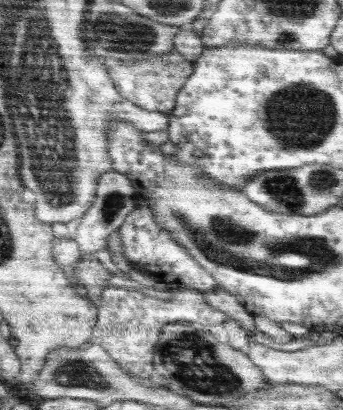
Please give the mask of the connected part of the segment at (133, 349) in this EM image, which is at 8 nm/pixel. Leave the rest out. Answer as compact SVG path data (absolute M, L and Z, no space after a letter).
M109 287L105 289L98 306L97 335L95 339L103 346L111 358L127 372L147 379L153 369L153 347L159 341L162 328L171 321L197 321L196 326L207 329L213 324L224 323L228 316L223 311L207 305L201 291L181 291L173 293L171 301L155 299L158 292L144 294L135 289Z

